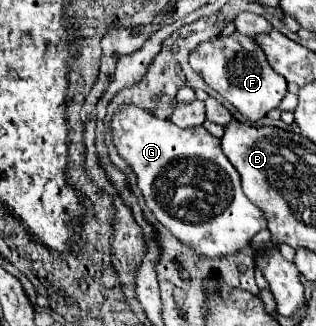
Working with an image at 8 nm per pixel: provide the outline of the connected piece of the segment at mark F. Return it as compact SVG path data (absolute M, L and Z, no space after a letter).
M238 32L232 36L218 36L214 40L202 42L190 54L188 62L192 70L198 72L210 88L220 92L234 108L238 108L242 116L252 122L278 108L286 94L286 80L272 70L262 48L252 38L242 36Z

